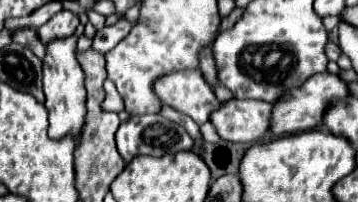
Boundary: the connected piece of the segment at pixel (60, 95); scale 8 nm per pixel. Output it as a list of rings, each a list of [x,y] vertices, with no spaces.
[[[79,34],[69,38],[55,38],[47,42],[43,56],[43,92],[45,92],[45,108],[49,110],[49,136],[63,138],[67,134],[79,136],[85,118],[85,86],[83,86],[83,70],[75,56]]]

